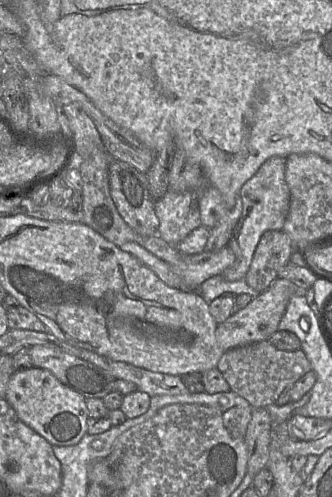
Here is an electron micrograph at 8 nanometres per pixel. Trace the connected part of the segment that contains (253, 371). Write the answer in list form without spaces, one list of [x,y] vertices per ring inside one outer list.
[[[269,340],[225,351],[217,368],[231,390],[245,398],[254,409],[275,404],[285,388],[293,387],[299,379],[312,370],[311,363],[302,349],[280,350]]]

